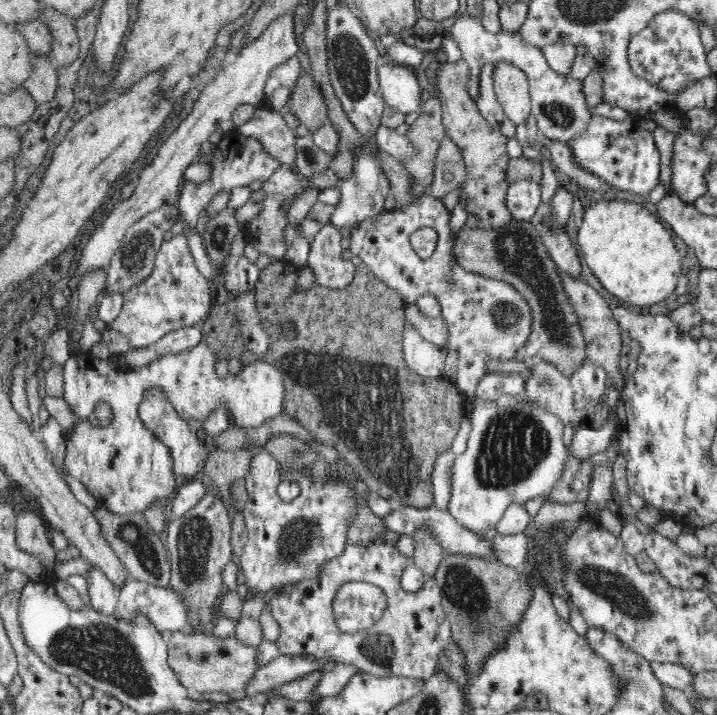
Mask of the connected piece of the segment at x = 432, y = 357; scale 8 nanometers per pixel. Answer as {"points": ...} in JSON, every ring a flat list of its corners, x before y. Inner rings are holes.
{"points":[[405,320,402,334,403,355,408,368,412,368,423,379,443,378,443,368,447,353,439,350,434,343,424,340,412,323]]}

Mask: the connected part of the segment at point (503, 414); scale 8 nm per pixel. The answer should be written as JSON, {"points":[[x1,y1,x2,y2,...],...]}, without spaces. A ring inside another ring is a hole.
{"points":[[510,400,508,406,473,401,467,447,455,457,451,470,447,510,468,531,481,533,496,527,512,502,523,504,546,496,559,481,564,463,572,457,572,448,563,443,563,422,533,401]]}

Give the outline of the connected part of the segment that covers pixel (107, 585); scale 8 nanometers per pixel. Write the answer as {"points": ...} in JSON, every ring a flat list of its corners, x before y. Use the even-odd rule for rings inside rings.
{"points":[[90,566,83,576,89,592,89,607,104,616,112,615,117,610,118,590,100,569]]}

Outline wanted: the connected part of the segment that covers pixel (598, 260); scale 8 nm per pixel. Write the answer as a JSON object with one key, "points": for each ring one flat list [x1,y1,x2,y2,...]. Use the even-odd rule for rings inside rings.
{"points":[[617,198,612,202,606,202,595,199,584,212,577,239,584,262,607,290,611,300,620,299,625,302,625,306,631,308,652,306,670,296,677,287,678,277,681,274,681,257,672,241,672,234,664,229,658,217,646,209,640,200,630,202]]}

